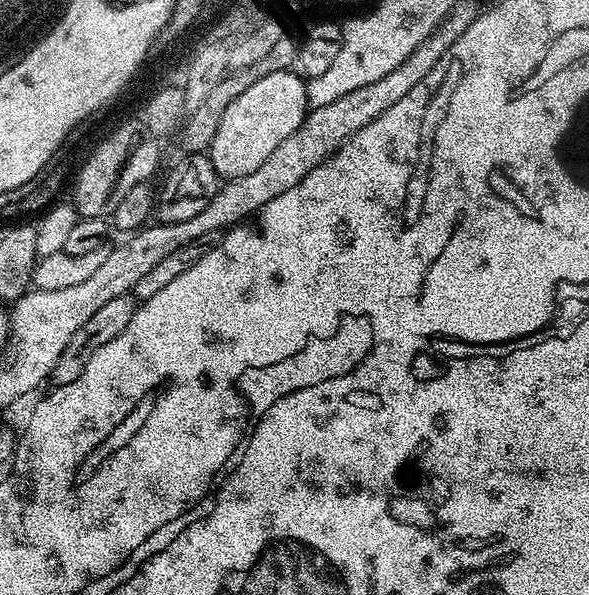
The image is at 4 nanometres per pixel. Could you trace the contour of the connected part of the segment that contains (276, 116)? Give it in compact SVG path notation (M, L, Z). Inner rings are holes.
M291 70L266 74L266 78L258 78L254 86L250 86L222 114L222 122L218 122L218 134L214 134L214 142L206 153L208 161L214 166L217 177L227 182L234 178L246 178L246 174L254 174L276 147L304 121L310 109L308 106L308 85L301 76Z

